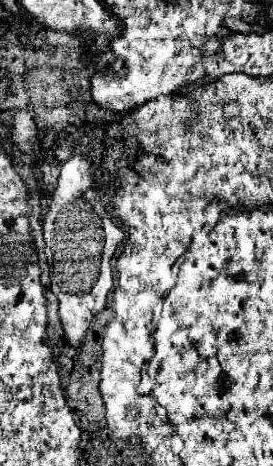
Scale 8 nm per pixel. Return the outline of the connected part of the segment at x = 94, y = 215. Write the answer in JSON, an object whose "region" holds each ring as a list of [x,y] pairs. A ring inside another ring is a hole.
{"region":[[[74,155],[62,165],[58,185],[48,215],[42,221],[46,257],[50,265],[50,289],[60,301],[60,321],[64,335],[74,349],[80,349],[88,329],[98,313],[106,309],[106,295],[112,289],[110,259],[124,239],[124,233],[110,215],[98,215],[96,205],[84,199],[84,191],[92,187],[92,163],[82,155]]]}

